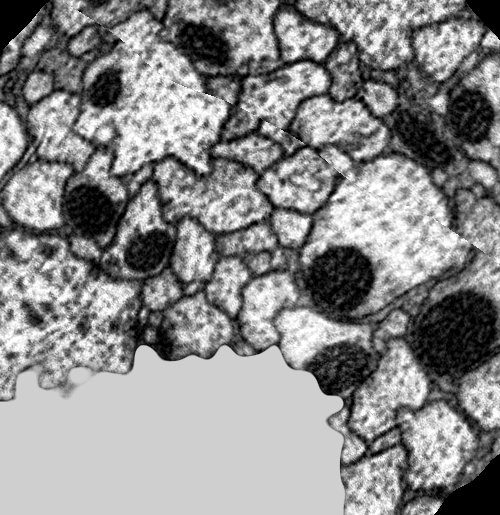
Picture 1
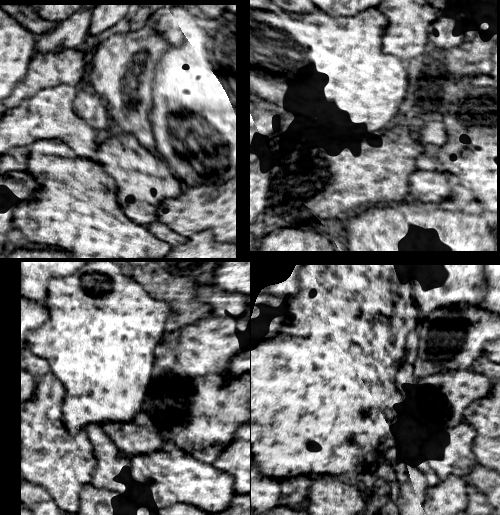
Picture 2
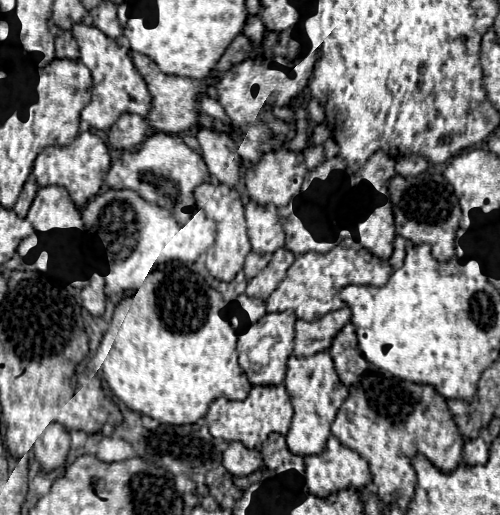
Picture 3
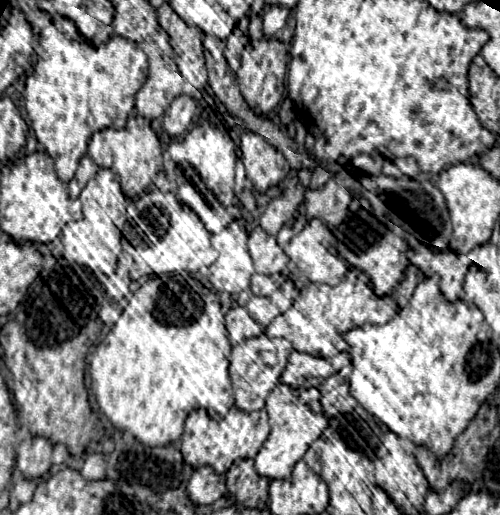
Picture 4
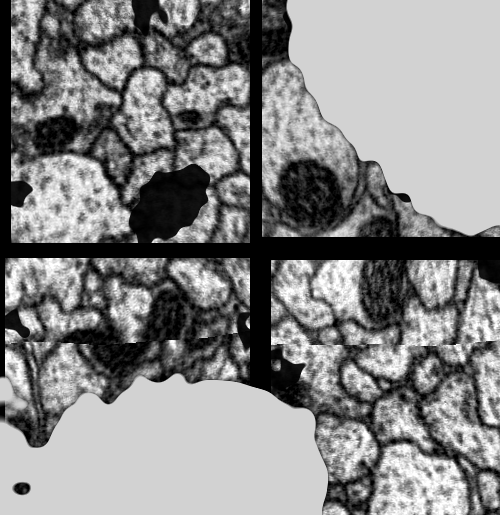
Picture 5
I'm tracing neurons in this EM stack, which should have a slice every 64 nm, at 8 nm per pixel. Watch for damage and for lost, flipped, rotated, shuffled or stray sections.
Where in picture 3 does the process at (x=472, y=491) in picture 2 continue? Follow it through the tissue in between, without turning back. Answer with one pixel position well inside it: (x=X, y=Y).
(x=254, y=262)

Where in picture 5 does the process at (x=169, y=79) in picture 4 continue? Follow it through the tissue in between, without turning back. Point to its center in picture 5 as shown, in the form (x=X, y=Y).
(x=451, y=415)

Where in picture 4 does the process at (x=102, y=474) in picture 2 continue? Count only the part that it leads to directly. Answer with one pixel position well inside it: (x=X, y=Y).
(x=304, y=370)

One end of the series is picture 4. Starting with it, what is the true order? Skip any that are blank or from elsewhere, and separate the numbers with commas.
4, 2, 3, 1, 5

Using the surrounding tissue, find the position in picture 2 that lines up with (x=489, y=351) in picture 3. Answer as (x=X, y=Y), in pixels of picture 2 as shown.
(x=130, y=284)

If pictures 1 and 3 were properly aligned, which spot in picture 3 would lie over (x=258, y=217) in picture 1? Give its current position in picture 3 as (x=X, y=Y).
(x=275, y=292)

